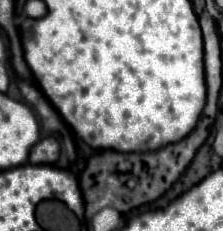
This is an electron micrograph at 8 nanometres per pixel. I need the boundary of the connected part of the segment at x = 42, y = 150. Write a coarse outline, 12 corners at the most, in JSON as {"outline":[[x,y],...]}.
{"outline":[[43,138],[31,150],[31,164],[53,164],[59,142]]}

